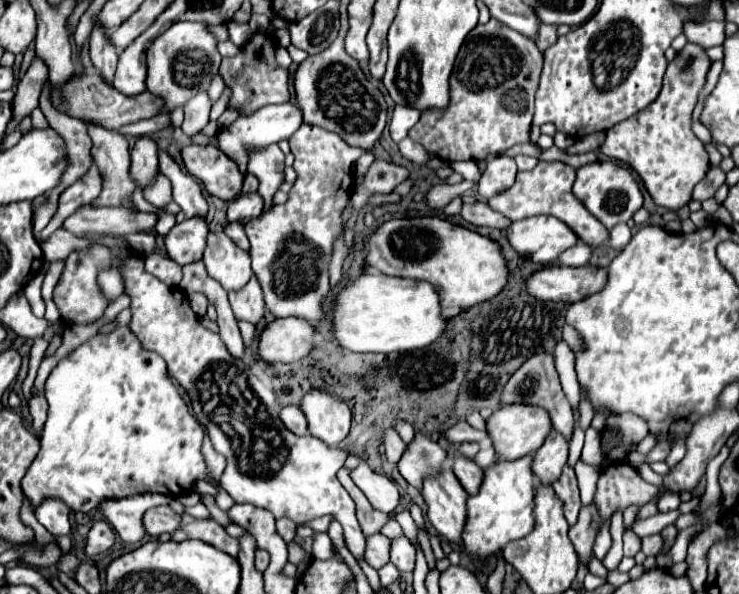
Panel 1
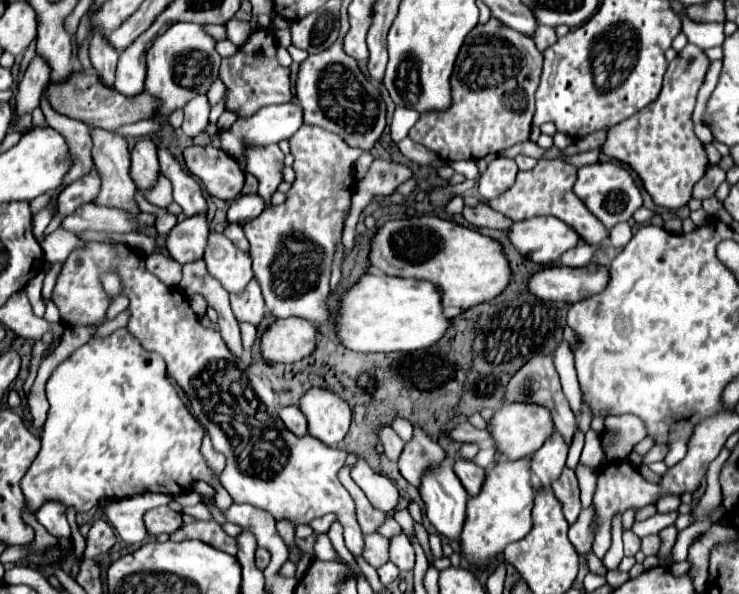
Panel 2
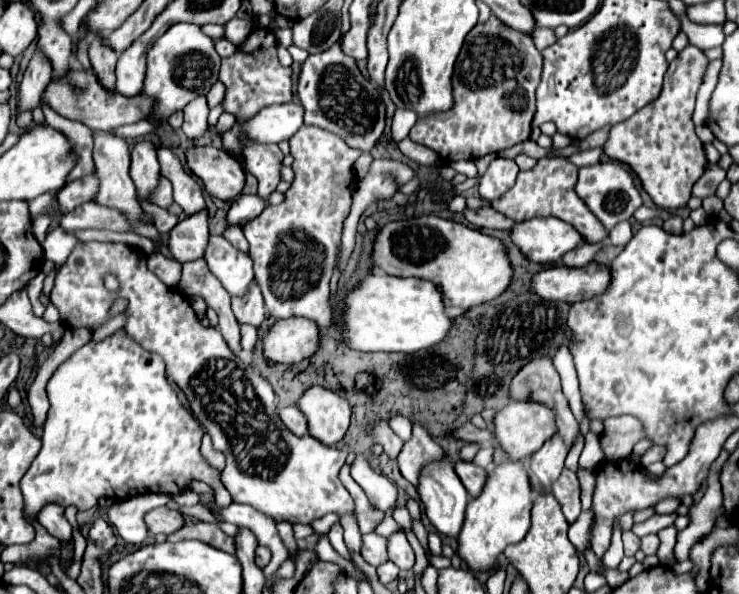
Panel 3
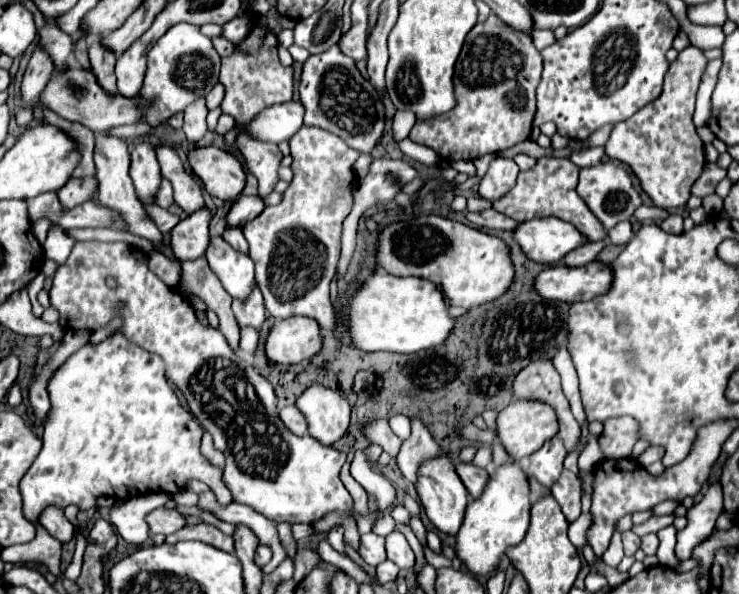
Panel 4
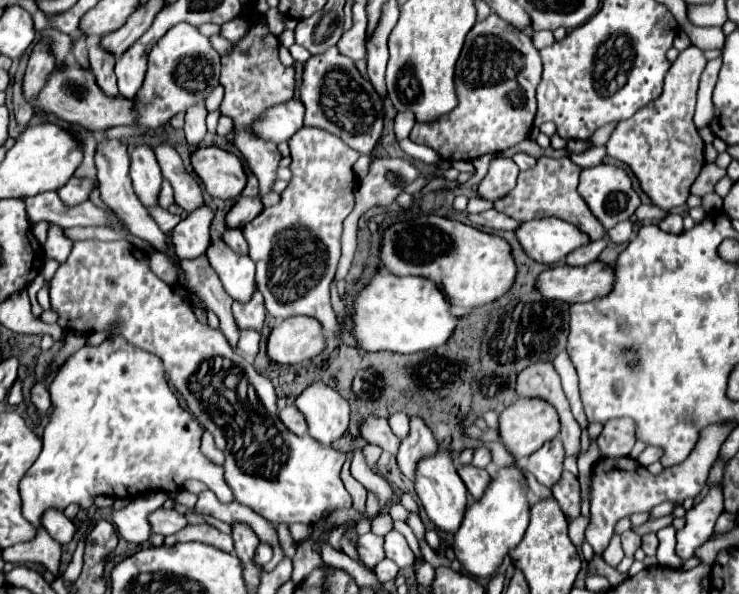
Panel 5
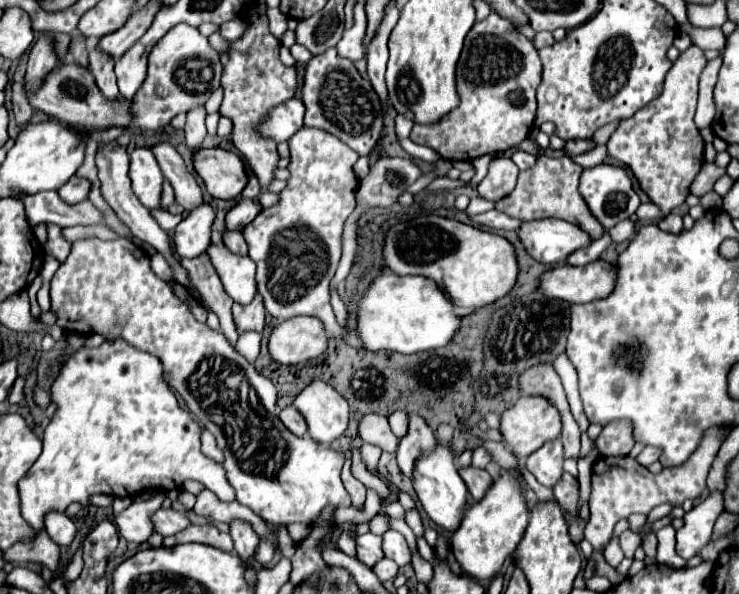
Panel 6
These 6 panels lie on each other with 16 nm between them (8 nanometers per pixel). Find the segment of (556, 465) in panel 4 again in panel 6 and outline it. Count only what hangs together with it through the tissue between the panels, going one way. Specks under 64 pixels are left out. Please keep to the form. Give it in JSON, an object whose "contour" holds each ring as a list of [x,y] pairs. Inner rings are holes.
{"contour":[[[556,438],[546,442],[534,454],[530,454],[526,460],[526,468],[536,476],[540,484],[552,488],[562,476],[562,460],[564,460],[564,448]]]}

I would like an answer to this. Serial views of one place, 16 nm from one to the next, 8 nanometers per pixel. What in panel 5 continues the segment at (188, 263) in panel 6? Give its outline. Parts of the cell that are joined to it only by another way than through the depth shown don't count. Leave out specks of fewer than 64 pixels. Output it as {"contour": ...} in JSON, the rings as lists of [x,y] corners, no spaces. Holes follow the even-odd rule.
{"contour":[[[200,256],[194,260],[184,260],[180,262],[180,266],[184,268],[184,280],[186,280],[184,288],[188,290],[188,294],[198,296],[208,310],[216,312],[216,316],[220,318],[220,332],[226,336],[228,344],[236,350],[240,330],[236,328],[236,320],[230,310],[232,298],[228,296],[228,292],[224,292],[218,276],[208,264],[208,258]]]}

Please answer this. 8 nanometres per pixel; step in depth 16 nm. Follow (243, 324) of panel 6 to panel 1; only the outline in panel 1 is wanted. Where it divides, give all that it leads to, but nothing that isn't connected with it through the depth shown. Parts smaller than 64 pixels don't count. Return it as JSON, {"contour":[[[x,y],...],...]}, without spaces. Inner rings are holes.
{"contour":[[[252,276],[252,280],[240,292],[230,292],[228,300],[230,300],[232,312],[238,320],[246,320],[246,322],[256,324],[264,316],[266,304],[264,304],[262,290],[260,290],[256,276]]]}

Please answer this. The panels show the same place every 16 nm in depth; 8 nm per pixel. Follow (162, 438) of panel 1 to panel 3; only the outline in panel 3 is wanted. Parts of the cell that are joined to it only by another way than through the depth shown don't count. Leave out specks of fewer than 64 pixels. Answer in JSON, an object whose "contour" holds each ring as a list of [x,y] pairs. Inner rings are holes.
{"contour":[[[116,330],[100,342],[92,340],[78,348],[54,370],[46,392],[50,410],[44,422],[42,450],[20,482],[26,514],[36,516],[48,502],[58,502],[62,506],[82,504],[82,510],[90,510],[100,498],[124,500],[146,492],[174,496],[186,490],[190,480],[208,482],[216,494],[228,494],[220,484],[218,472],[212,470],[200,454],[204,428],[184,408],[174,386],[168,382],[164,360],[140,348],[124,330]]]}

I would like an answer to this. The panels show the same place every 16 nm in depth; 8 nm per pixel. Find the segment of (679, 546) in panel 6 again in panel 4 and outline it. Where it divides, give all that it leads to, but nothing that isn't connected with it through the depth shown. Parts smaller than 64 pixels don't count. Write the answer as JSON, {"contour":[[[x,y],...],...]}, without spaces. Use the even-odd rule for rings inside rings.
{"contour":[[[710,474],[708,492],[698,504],[694,504],[688,510],[686,514],[688,526],[678,532],[678,542],[674,550],[678,560],[688,560],[692,548],[710,536],[720,512],[722,512],[722,488],[720,482]]]}

